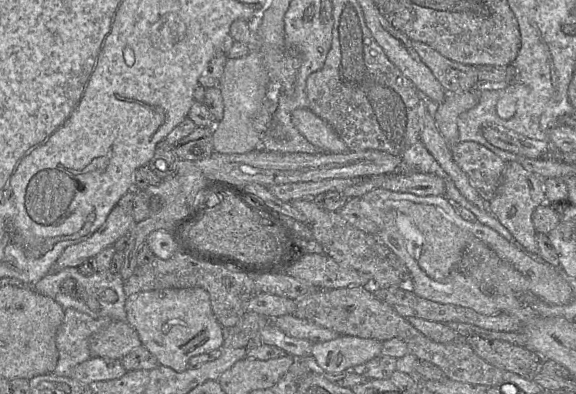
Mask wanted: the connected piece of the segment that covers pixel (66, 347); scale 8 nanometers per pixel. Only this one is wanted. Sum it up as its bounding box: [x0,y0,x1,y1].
[51,308,112,377]

